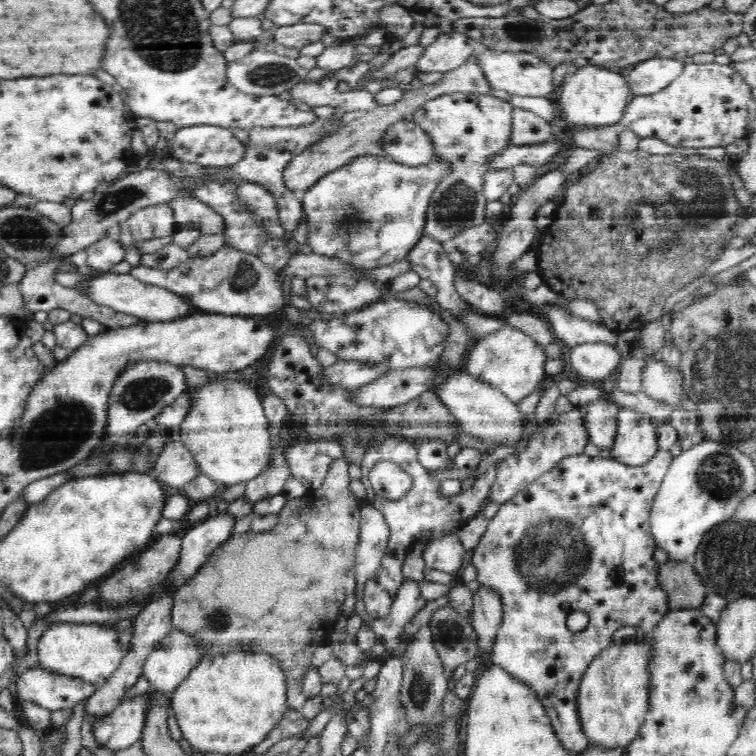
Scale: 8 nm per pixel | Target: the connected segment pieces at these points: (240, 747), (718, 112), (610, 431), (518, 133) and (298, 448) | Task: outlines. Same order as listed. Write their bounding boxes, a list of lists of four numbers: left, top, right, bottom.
[[170,650,288,755],[624,63,752,148],[583,401,619,450],[510,108,552,146],[283,440,345,490]]

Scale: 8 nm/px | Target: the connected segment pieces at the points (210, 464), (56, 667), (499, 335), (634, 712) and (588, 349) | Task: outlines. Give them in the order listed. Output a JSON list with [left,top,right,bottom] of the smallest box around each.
[[179,377,274,487],[38,623,134,686],[466,324,547,404],[577,638,651,751],[570,342,620,381]]

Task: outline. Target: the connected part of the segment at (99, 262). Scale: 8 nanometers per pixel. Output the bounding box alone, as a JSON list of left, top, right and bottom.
[85,236,127,274]

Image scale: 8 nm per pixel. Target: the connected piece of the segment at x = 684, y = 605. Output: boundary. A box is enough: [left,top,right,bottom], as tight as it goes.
[658,559,707,611]

